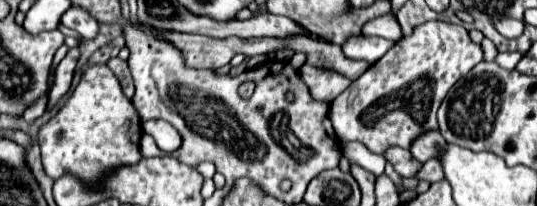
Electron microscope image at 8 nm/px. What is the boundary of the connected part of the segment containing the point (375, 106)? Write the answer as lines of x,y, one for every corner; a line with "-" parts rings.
441,20
419,24
411,36
397,40
383,58
371,64
333,100
329,118
337,140
363,142
375,154
383,154
389,146
409,148
413,136
437,128
437,110
445,94
481,60
481,46
469,42
463,26

